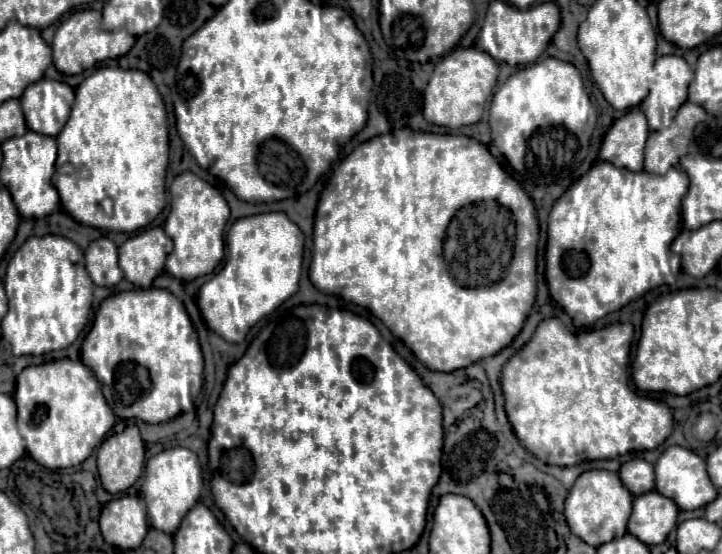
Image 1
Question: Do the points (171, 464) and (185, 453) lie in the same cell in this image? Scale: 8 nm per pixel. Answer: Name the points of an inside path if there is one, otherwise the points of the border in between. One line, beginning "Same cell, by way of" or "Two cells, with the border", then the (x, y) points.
Same cell, by way of (176, 456)

